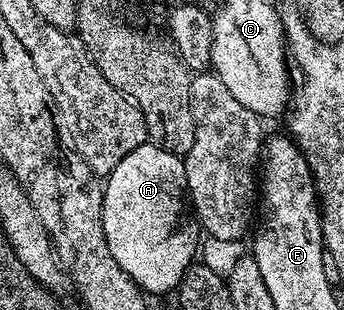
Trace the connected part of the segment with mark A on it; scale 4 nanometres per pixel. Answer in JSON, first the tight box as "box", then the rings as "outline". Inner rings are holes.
{"box":[102,142,200,293],"outline":[[[147,142],[136,146],[136,150],[132,150],[132,154],[123,158],[120,166],[105,177],[102,217],[104,238],[108,242],[108,250],[112,250],[112,258],[116,258],[116,266],[120,266],[120,270],[124,270],[124,274],[128,274],[128,278],[132,278],[143,293],[173,293],[199,255],[200,225],[188,211],[186,161],[155,144]]]}

